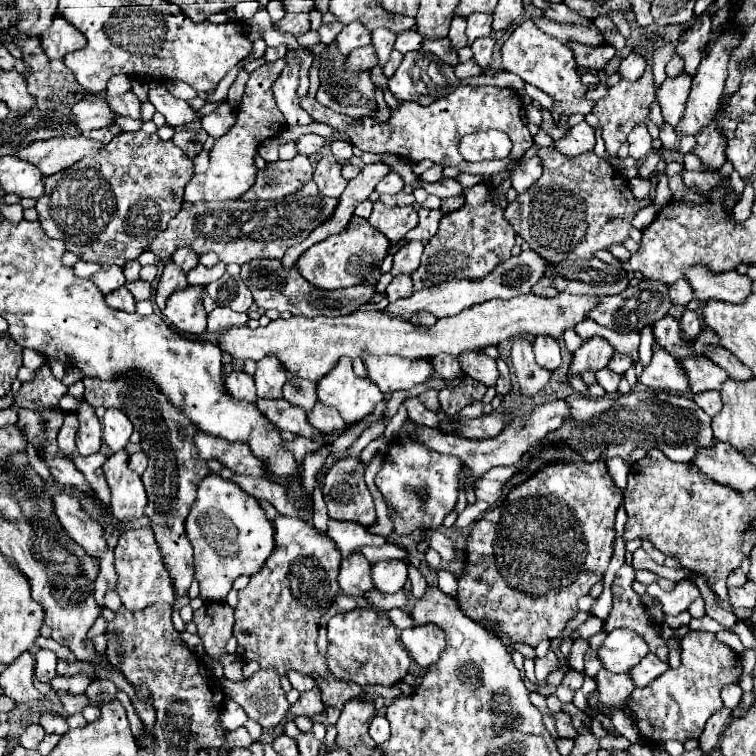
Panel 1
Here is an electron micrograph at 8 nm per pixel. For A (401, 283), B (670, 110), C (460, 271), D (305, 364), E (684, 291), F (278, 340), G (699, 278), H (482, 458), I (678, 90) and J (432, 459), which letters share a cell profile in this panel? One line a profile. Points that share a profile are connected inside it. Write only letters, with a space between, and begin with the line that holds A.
A
B I
C
D F
E
G
H
J

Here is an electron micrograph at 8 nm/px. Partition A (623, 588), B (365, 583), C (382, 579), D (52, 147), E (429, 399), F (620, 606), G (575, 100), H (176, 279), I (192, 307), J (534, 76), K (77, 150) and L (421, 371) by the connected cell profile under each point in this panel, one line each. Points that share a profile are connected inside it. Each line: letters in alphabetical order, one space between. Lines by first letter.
A F
B
C
D K
E
G J
H
I
L

